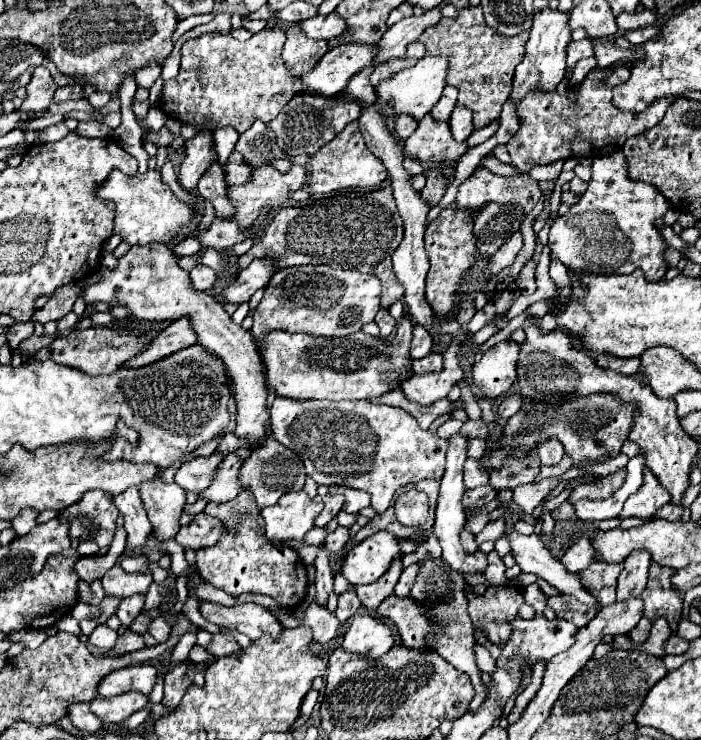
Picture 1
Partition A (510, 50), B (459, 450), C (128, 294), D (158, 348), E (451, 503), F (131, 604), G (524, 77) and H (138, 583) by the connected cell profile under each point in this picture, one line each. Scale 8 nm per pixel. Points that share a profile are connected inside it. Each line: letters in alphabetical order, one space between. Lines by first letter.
A
B E
C
D
F
G
H

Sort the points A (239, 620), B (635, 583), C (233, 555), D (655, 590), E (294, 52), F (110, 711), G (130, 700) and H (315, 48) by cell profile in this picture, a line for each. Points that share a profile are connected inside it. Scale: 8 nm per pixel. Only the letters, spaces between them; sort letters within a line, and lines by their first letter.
A
B
C
D
E H
F G

